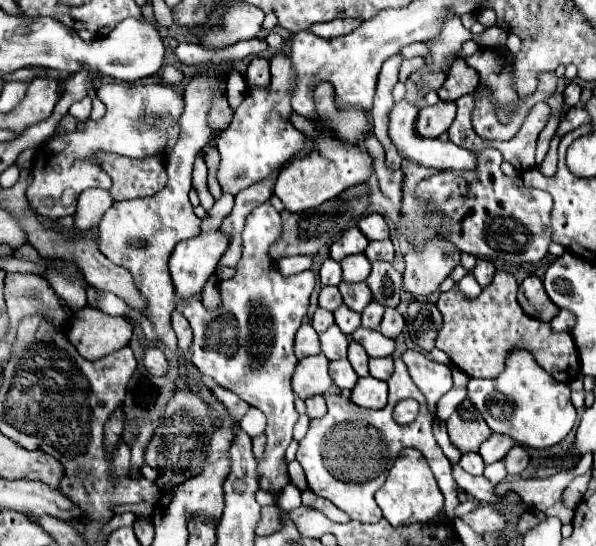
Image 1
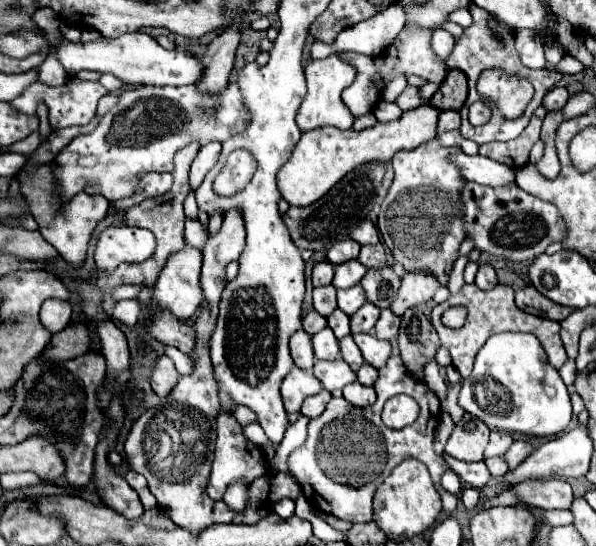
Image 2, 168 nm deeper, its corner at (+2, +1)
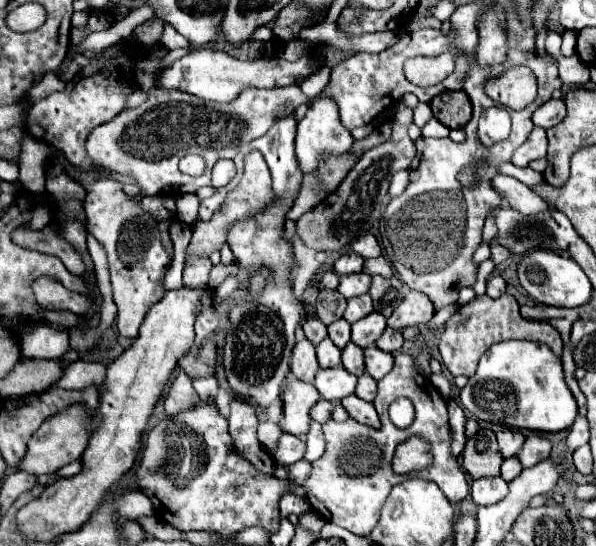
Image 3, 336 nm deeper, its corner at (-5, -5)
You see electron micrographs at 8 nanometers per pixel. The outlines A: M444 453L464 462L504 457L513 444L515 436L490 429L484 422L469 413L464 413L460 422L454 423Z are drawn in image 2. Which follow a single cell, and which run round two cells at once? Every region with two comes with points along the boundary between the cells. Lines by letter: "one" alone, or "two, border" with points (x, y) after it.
A: two, border (492, 429), (483, 451), (484, 458)

